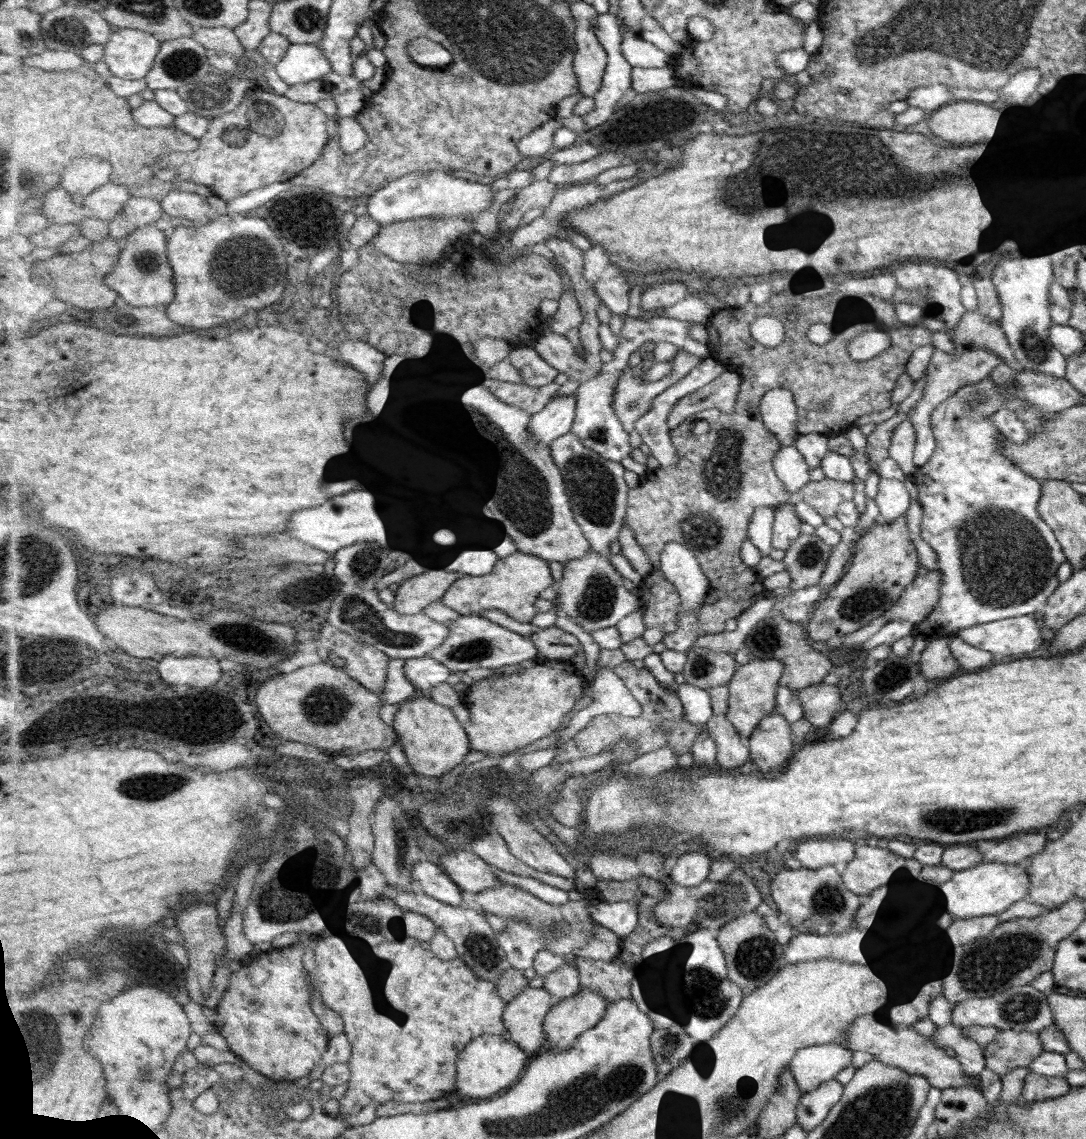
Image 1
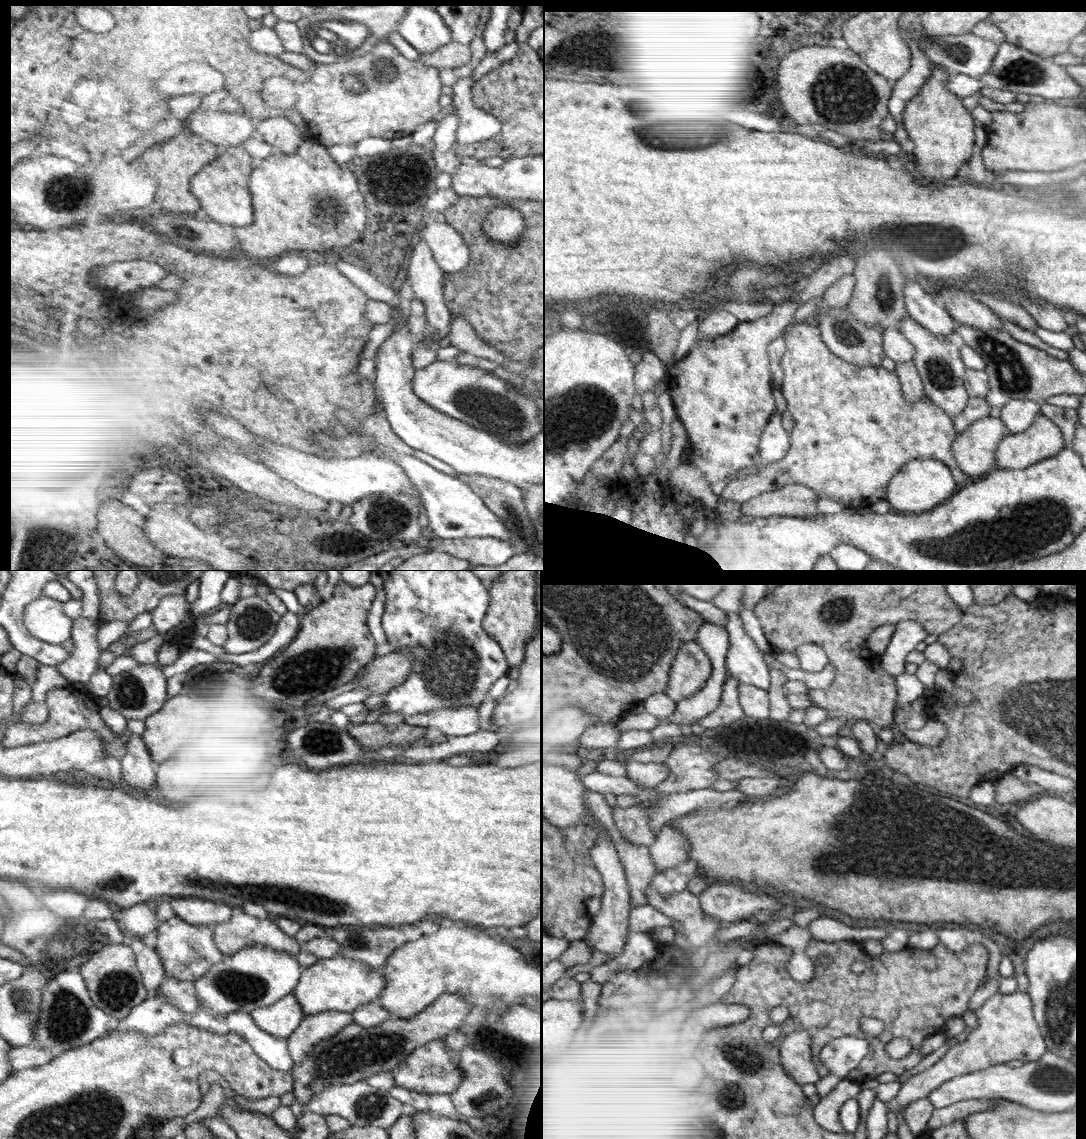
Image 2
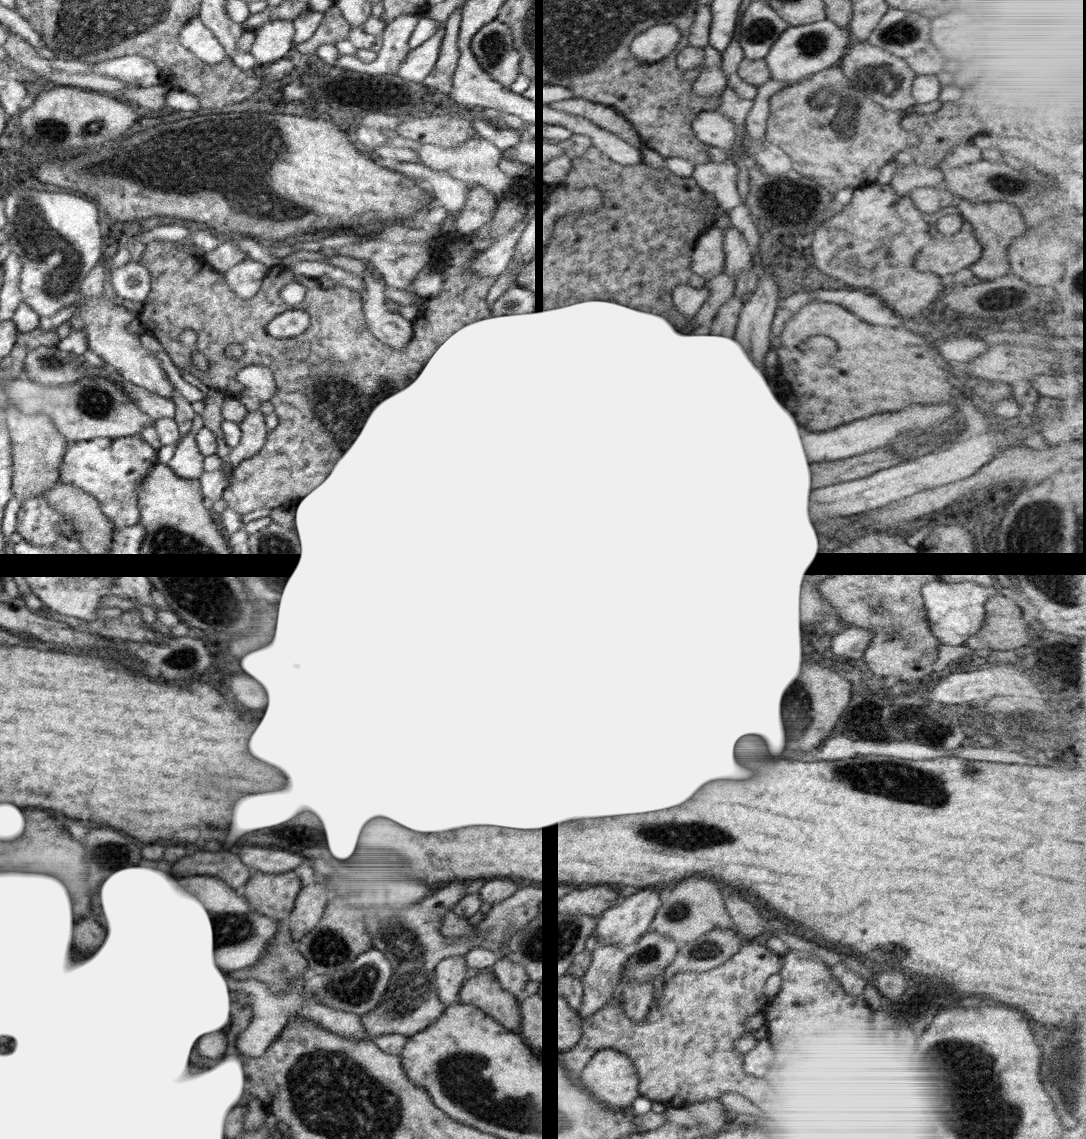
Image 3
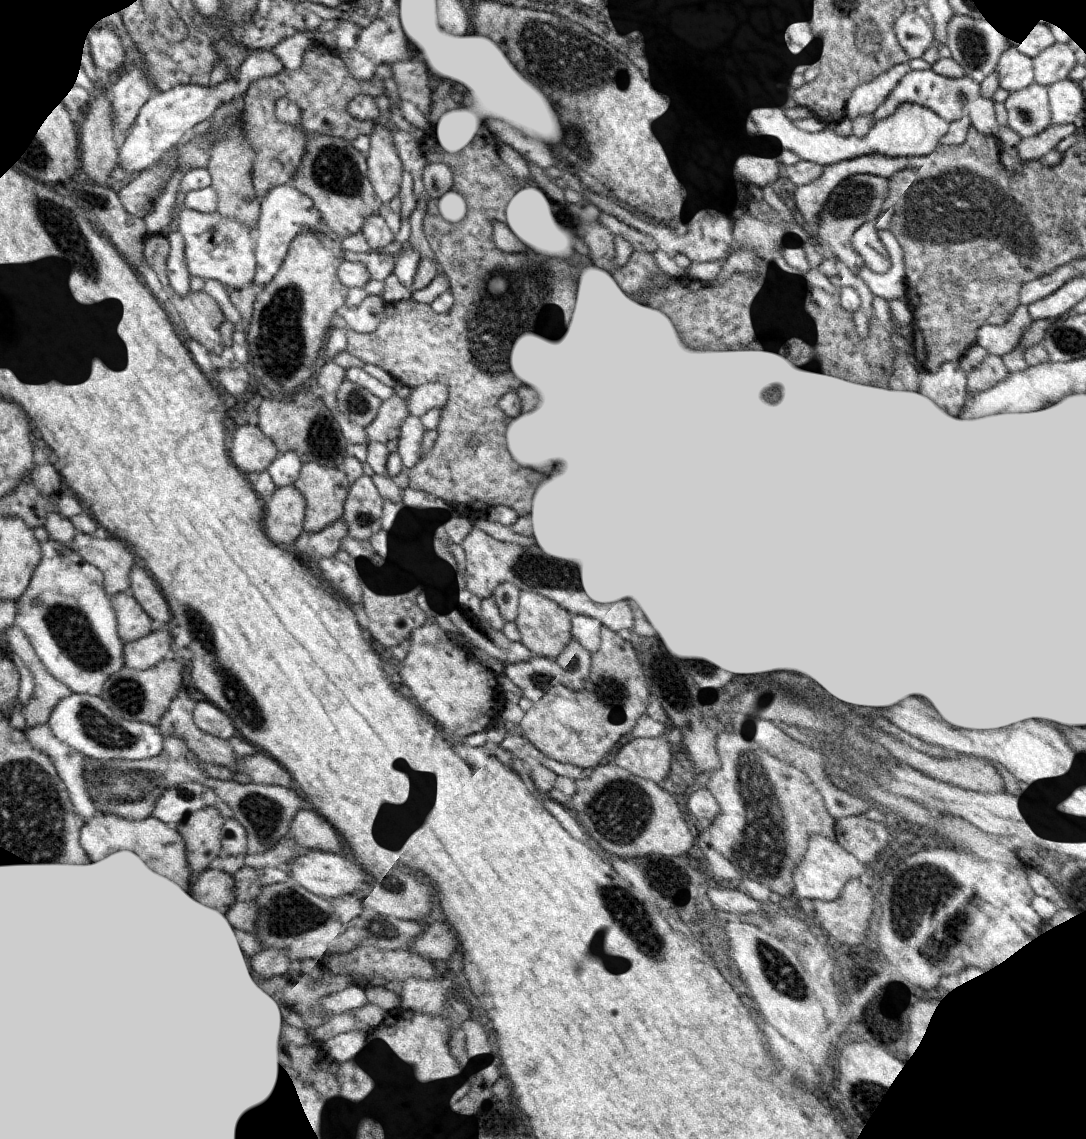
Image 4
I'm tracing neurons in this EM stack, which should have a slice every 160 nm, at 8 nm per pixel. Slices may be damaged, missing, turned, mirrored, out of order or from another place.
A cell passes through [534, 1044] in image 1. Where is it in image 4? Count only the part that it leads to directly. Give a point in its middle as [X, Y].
[213, 893]

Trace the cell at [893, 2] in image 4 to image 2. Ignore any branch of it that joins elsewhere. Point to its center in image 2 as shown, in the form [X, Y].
[815, 604]

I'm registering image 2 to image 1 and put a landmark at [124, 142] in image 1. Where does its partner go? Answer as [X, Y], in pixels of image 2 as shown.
[243, 64]

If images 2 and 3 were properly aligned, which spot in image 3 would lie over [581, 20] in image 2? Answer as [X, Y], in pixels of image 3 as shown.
[1048, 697]

